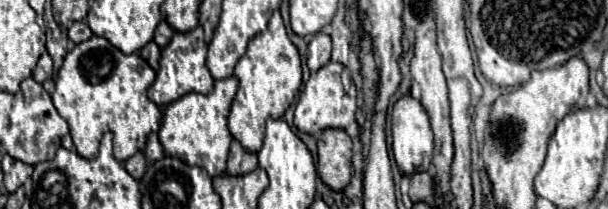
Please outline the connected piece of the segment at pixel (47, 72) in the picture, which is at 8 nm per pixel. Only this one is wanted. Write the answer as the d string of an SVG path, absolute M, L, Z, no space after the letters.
M47 52L40 56L32 77L38 83L43 83L52 77L52 58Z

